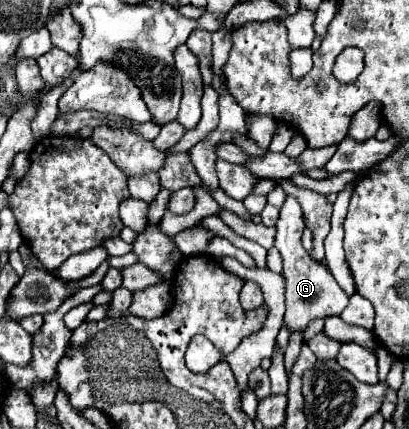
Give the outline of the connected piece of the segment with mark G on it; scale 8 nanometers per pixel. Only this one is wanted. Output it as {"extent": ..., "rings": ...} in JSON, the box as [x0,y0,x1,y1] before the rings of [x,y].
{"extent":[275,198,349,332],"rings":[[[295,198],[285,200],[281,208],[281,216],[277,220],[277,236],[275,236],[275,248],[281,252],[283,258],[283,278],[285,278],[285,322],[291,332],[305,330],[307,324],[315,318],[327,318],[327,316],[339,316],[343,312],[343,306],[347,306],[349,298],[339,288],[335,278],[325,266],[319,266],[315,260],[311,260],[309,252],[301,246],[301,234],[305,230],[303,224],[303,210]]]}

